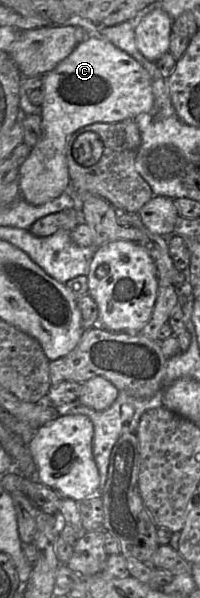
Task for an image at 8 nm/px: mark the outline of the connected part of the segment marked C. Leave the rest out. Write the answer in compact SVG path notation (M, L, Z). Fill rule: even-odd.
M99 35L85 38L68 57L44 75L45 82L40 88L44 95L40 115L42 135L20 166L18 177L20 197L36 206L69 190L67 144L73 133L94 123L135 119L154 105L148 71L134 57Z

